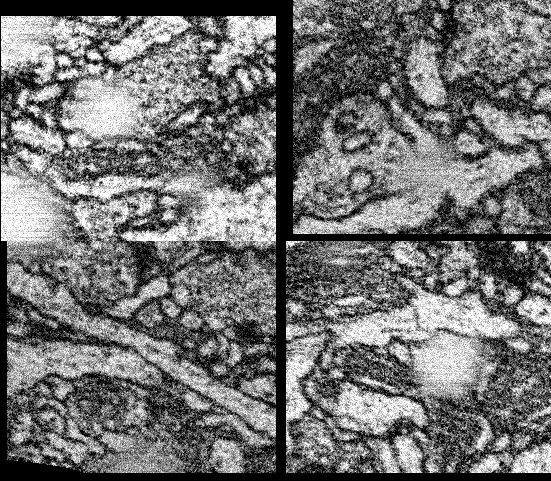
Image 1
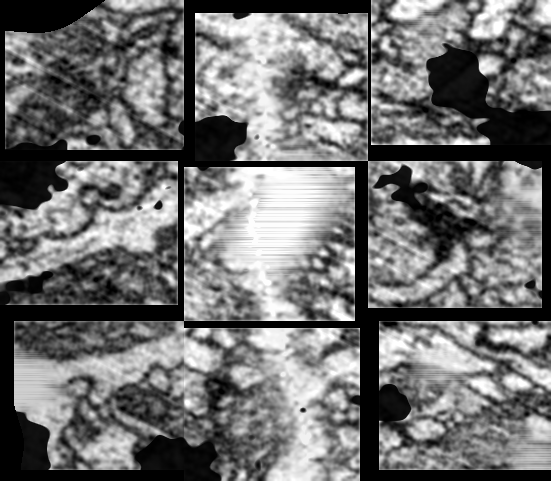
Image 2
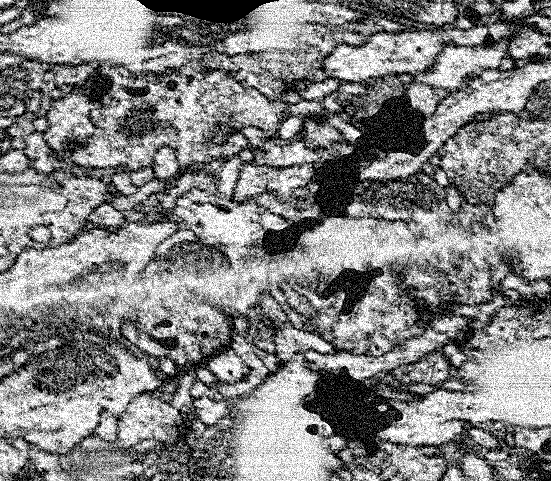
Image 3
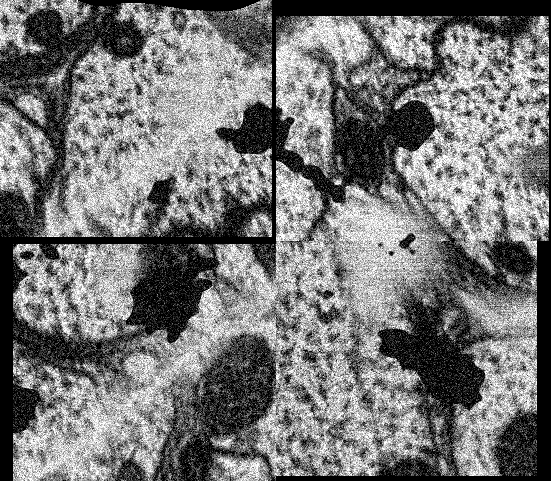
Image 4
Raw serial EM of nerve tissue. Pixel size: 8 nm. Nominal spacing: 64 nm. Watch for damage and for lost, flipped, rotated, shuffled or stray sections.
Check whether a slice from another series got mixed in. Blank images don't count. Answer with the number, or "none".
4

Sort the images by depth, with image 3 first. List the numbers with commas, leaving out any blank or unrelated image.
3, 2, 1

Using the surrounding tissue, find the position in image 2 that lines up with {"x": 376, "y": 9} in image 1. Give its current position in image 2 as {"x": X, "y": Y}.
{"x": 84, "y": 42}

